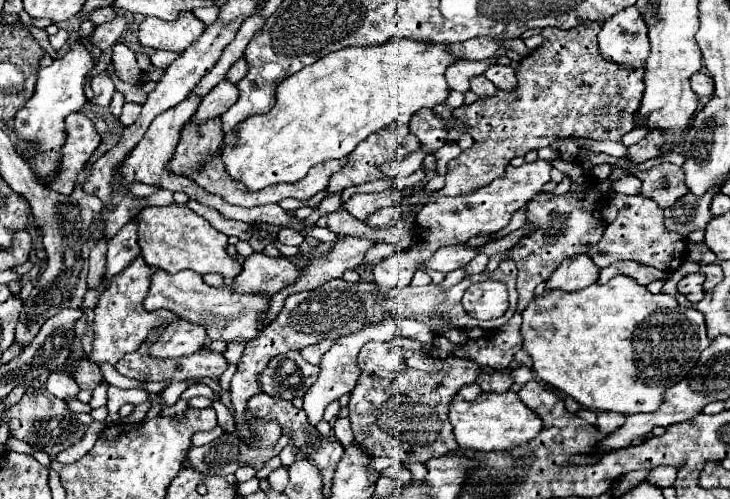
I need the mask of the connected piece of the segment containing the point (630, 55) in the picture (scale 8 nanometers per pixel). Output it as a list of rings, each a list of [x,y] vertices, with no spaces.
[[[635,6],[617,12],[603,24],[599,32],[599,52],[603,60],[613,64],[631,68],[647,64],[647,26],[643,24],[639,12],[635,12]]]

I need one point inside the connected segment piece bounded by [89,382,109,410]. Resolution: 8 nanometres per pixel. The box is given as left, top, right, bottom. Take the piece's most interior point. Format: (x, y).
(99, 398)

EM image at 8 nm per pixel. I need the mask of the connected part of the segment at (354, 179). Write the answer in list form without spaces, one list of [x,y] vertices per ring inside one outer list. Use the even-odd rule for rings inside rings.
[[[391,124],[379,132],[375,132],[375,136],[369,136],[363,144],[359,144],[359,148],[355,148],[355,152],[351,152],[347,156],[347,164],[335,172],[331,178],[329,178],[329,186],[325,190],[325,196],[331,196],[331,194],[339,194],[341,190],[349,188],[349,186],[357,186],[357,184],[365,184],[365,182],[373,182],[373,180],[383,180],[387,178],[381,168],[393,160],[399,160],[403,156],[407,156],[405,148],[401,146],[401,138],[409,134],[409,126],[405,124]]]

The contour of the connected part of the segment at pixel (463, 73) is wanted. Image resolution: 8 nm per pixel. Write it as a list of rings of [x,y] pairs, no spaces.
[[[491,58],[491,60],[483,60],[483,62],[469,62],[469,60],[457,60],[453,62],[451,66],[447,66],[445,70],[445,80],[447,84],[457,90],[457,92],[467,92],[469,90],[469,78],[475,76],[475,74],[483,74],[487,70],[489,64],[493,64],[497,60]]]

